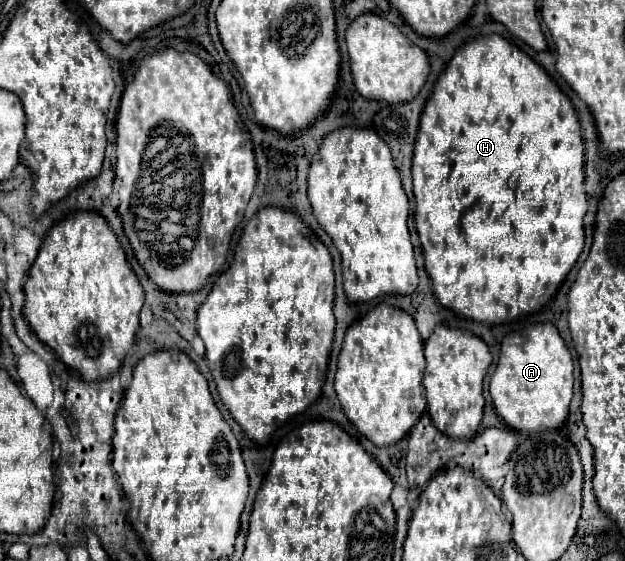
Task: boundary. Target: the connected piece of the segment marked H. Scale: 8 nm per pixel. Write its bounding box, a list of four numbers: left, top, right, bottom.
[412,36,588,324]

